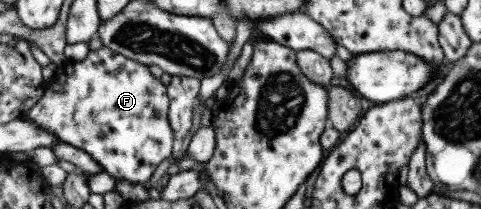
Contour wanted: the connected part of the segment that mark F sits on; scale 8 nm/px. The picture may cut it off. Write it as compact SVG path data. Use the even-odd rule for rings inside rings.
M102 47L90 51L83 61L64 61L54 81L48 83L46 91L28 111L24 121L30 121L36 127L56 135L60 142L90 154L103 167L103 171L115 179L144 184L149 181L156 167L171 156L174 147L174 133L168 121L168 110L167 85L152 75L148 66Z

